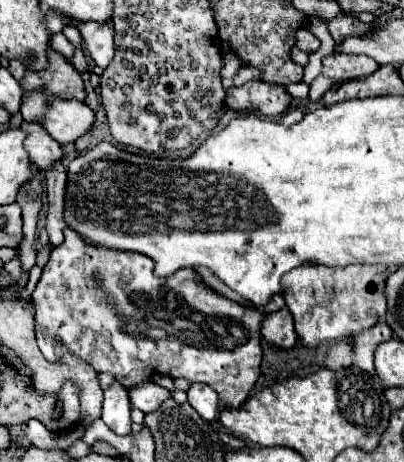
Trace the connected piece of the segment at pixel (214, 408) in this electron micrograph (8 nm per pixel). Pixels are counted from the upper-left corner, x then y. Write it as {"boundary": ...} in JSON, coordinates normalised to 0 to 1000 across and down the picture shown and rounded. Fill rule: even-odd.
{"boundary":[[[500,829],[470,833],[470,842],[465,842],[465,872],[510,911],[530,911],[540,903],[540,894],[545,894],[535,846],[525,838],[515,838],[515,833],[500,833]]]}

